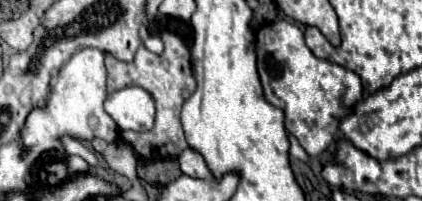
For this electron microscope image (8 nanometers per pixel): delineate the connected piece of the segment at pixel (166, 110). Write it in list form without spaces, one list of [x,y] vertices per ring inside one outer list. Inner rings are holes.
[[[175,33],[163,35],[165,49],[161,55],[155,55],[147,51],[145,47],[139,47],[135,53],[135,59],[131,63],[117,61],[111,57],[111,53],[105,53],[105,65],[107,65],[107,89],[113,93],[115,89],[123,89],[127,85],[139,85],[151,93],[157,109],[155,127],[147,133],[123,133],[123,141],[135,149],[135,153],[141,159],[153,159],[153,157],[177,157],[187,147],[187,141],[183,137],[179,113],[185,103],[185,99],[195,91],[195,77],[191,71],[191,53],[189,47],[177,37]],[[161,147],[175,147],[175,149],[161,149]]]

